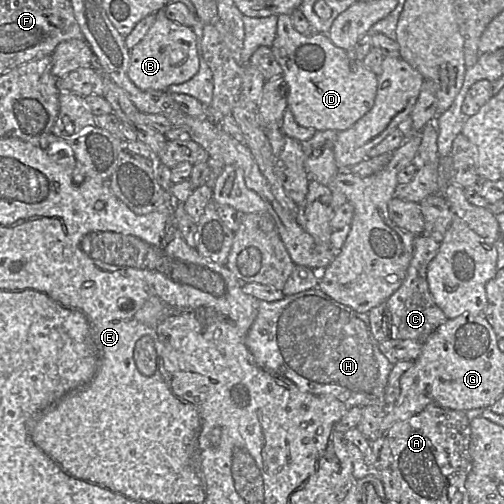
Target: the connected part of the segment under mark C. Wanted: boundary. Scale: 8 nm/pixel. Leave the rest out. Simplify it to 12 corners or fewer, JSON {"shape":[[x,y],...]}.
{"shape":[[414,237],[402,285],[385,301],[394,337],[425,343],[448,319],[427,269],[440,243]]}

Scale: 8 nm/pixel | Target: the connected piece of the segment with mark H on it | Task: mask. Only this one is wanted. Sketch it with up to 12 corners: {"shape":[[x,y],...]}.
{"shape":[[318,287],[259,300],[256,363],[347,408],[385,404],[368,313]]}

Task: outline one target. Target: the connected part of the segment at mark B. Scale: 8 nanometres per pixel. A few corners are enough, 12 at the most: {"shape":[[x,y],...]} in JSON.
{"shape":[[161,11],[130,50],[128,77],[168,91],[200,65],[193,29]]}

